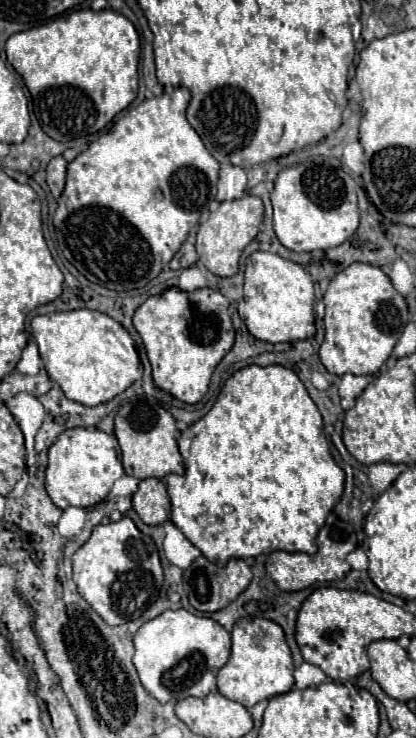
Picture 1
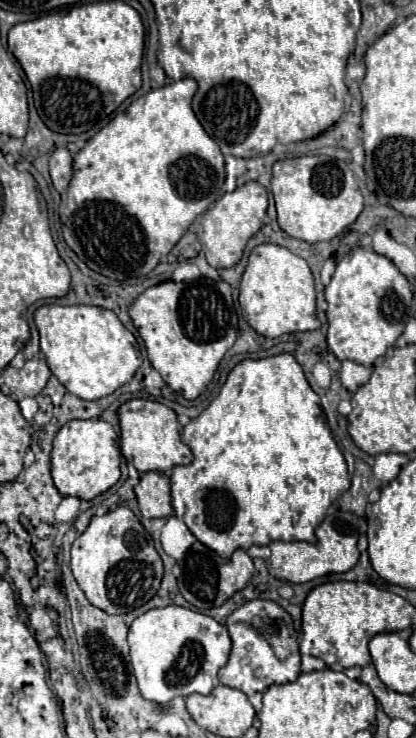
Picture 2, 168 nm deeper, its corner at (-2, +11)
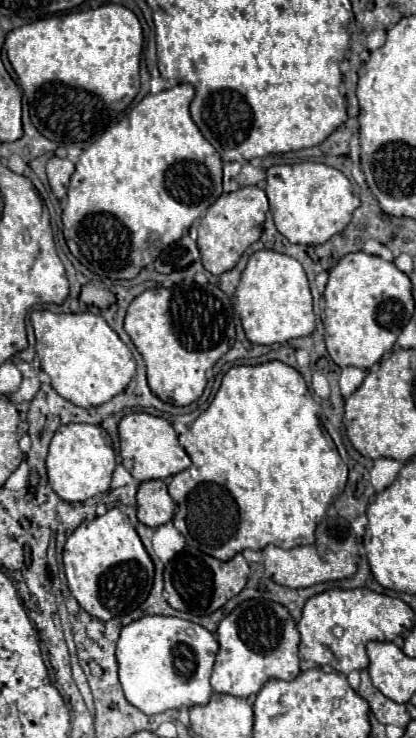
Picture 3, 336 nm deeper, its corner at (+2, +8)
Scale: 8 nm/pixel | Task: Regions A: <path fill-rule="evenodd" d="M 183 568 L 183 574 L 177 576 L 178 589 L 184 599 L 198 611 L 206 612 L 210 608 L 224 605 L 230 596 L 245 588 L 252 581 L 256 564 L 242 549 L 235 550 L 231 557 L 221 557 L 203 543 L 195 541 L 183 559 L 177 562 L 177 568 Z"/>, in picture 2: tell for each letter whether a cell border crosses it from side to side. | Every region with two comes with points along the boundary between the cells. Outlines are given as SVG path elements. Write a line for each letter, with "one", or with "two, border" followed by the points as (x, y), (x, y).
A: one

